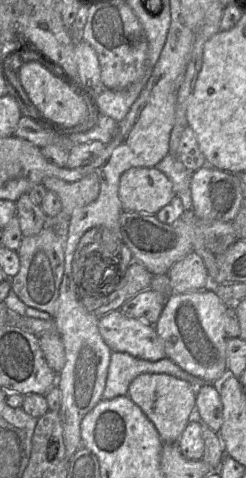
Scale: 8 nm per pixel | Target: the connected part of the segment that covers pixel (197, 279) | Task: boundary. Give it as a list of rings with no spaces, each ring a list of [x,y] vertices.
[[[194,251],[176,262],[170,268],[168,276],[175,294],[210,288],[210,278],[203,259]]]

